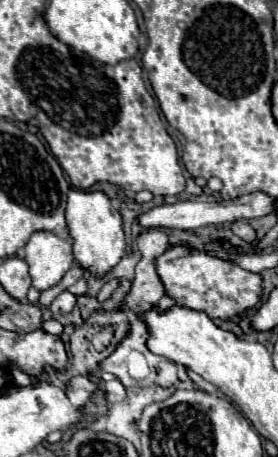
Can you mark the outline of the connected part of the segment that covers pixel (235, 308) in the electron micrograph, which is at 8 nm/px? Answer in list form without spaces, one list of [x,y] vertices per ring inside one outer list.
[[[186,246],[168,248],[156,260],[158,276],[164,284],[164,290],[170,298],[174,298],[176,306],[206,312],[212,320],[228,320],[260,302],[262,294],[262,278],[254,272],[242,270],[240,266],[212,258],[200,250],[188,250]]]

